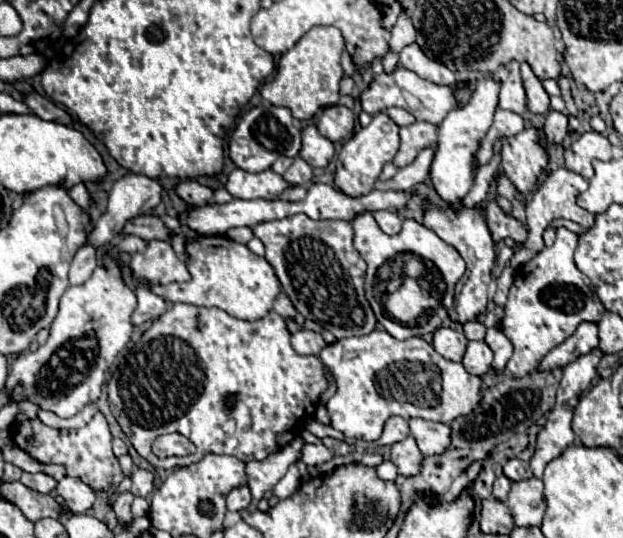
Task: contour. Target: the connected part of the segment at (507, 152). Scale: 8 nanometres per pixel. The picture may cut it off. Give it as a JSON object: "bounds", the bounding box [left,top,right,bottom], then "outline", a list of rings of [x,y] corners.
{"bounds":[502,129,546,193],"outline":[[[524,129],[518,135],[506,137],[502,145],[502,171],[520,193],[534,191],[540,171],[546,167],[546,151],[538,145],[536,129]]]}

